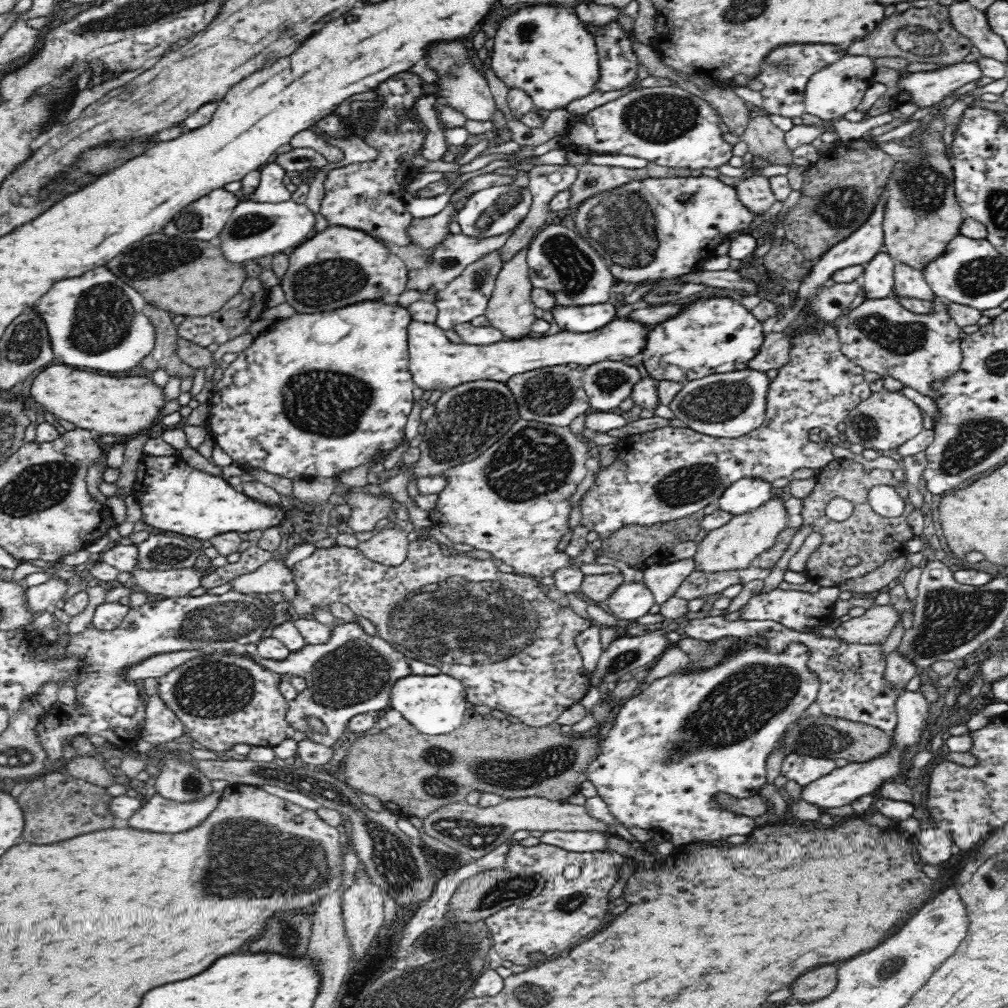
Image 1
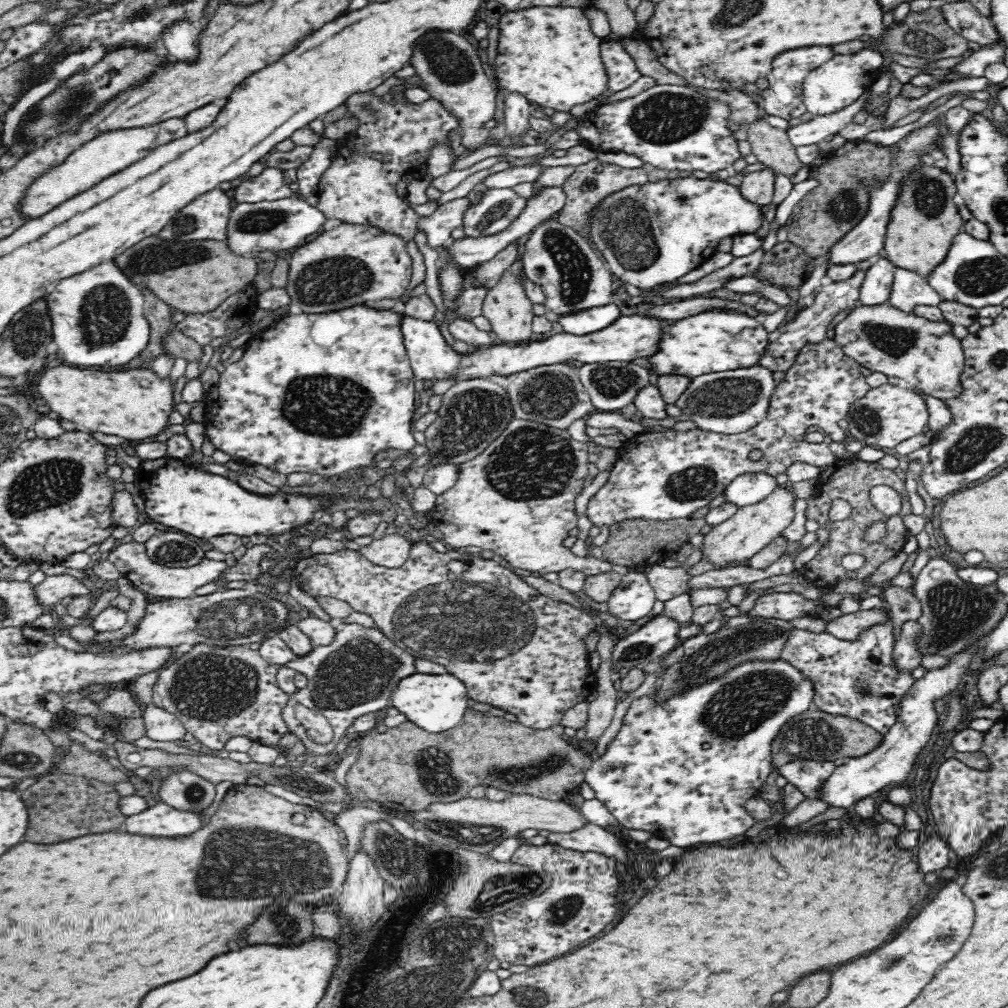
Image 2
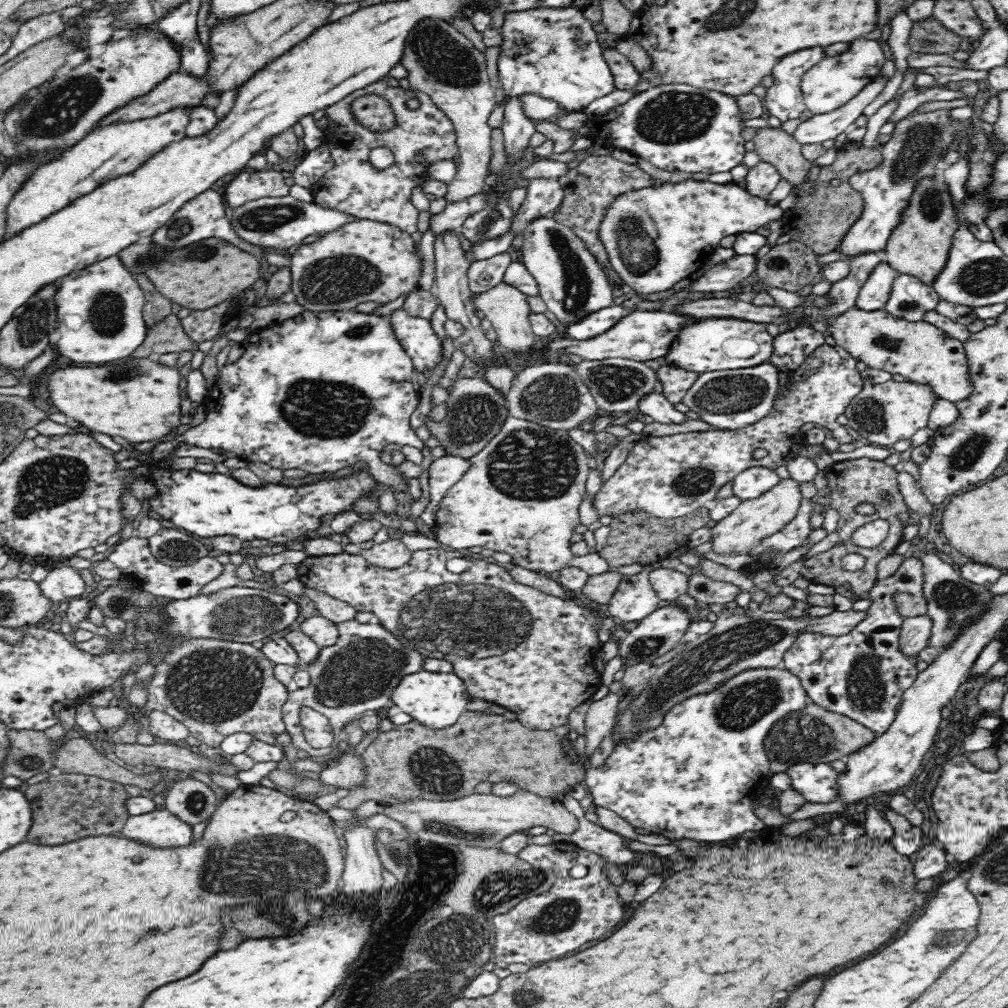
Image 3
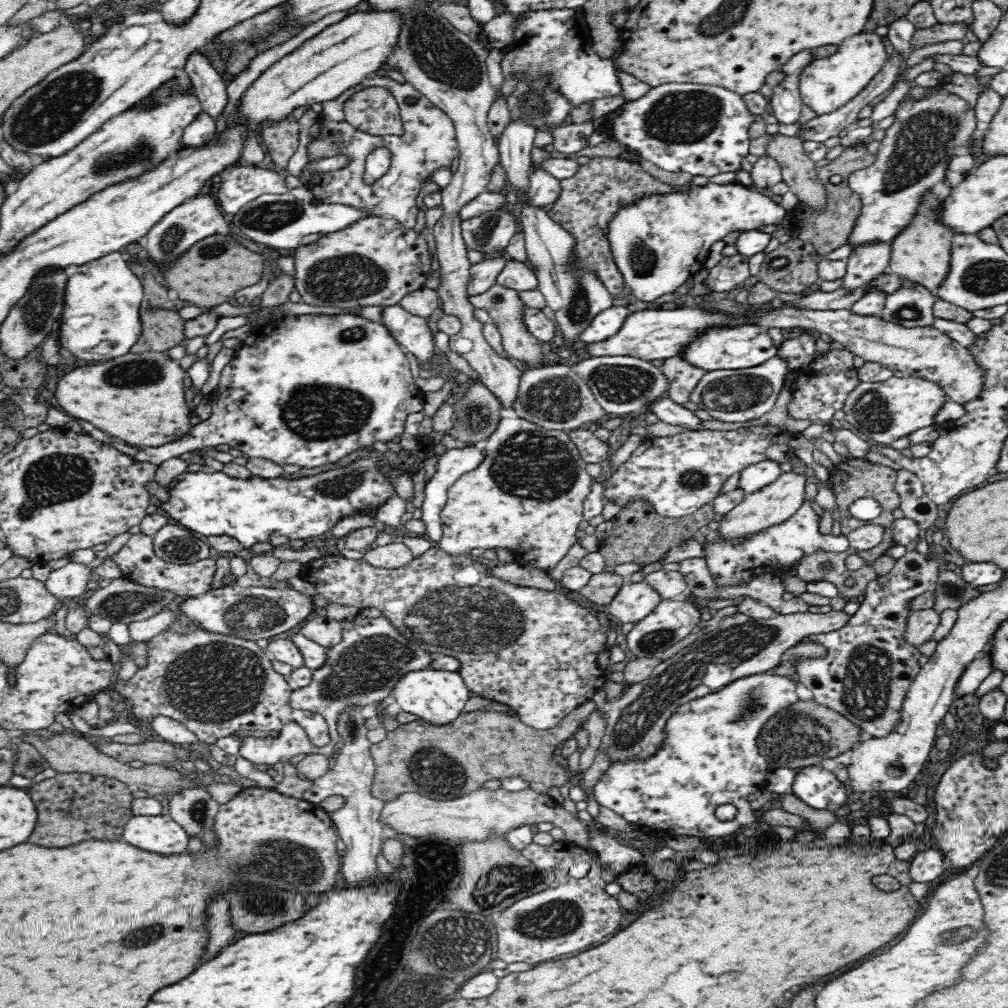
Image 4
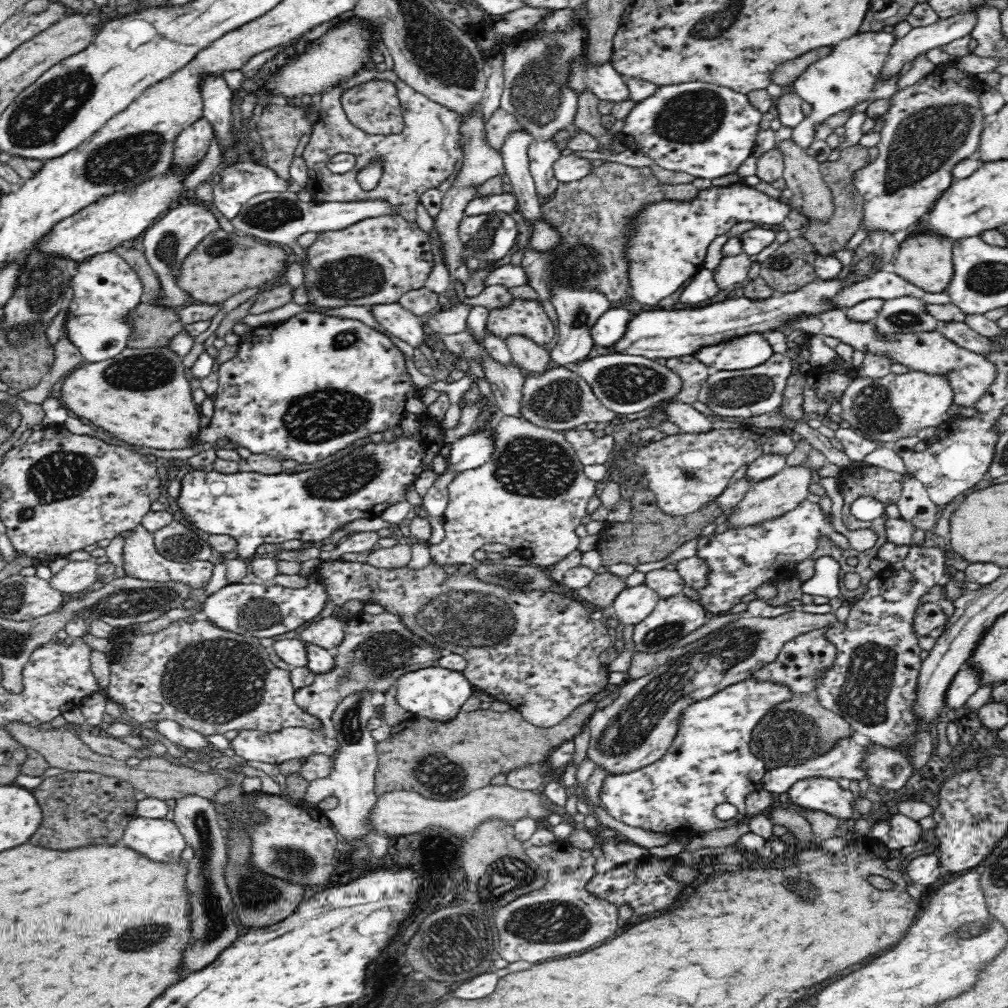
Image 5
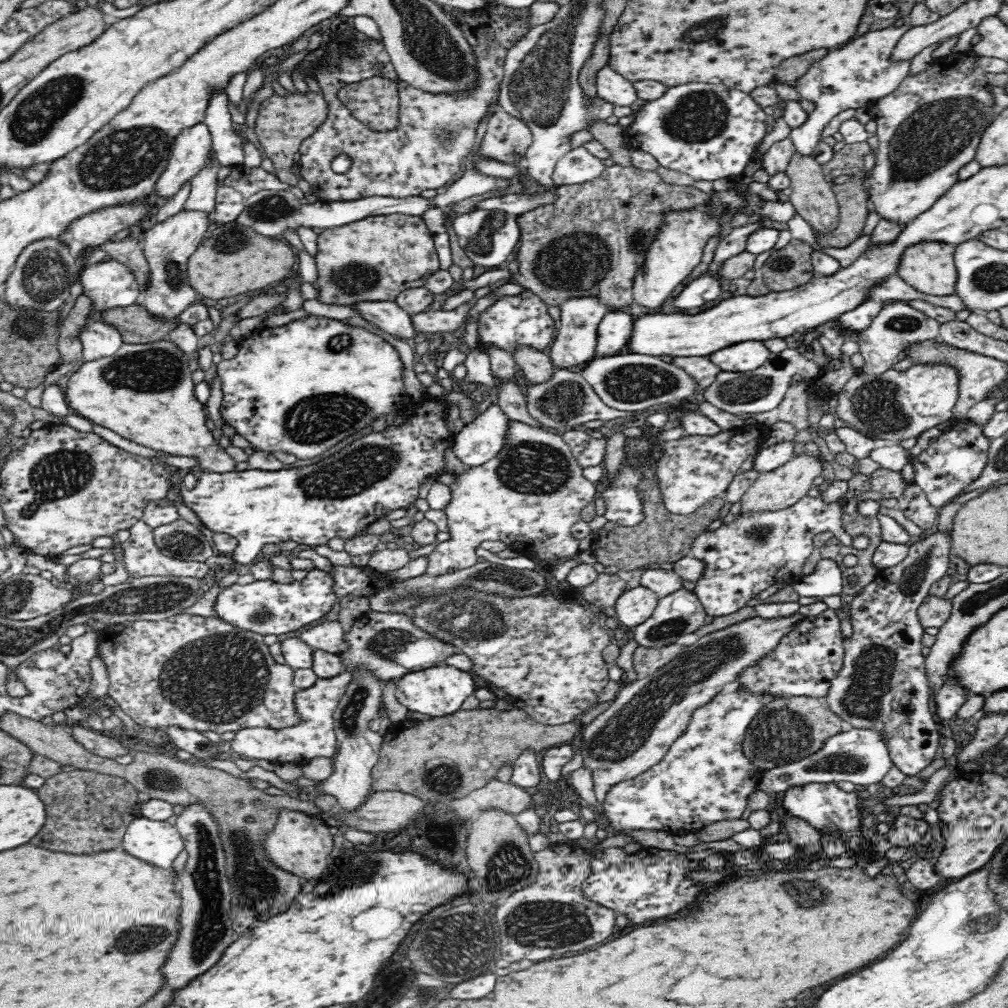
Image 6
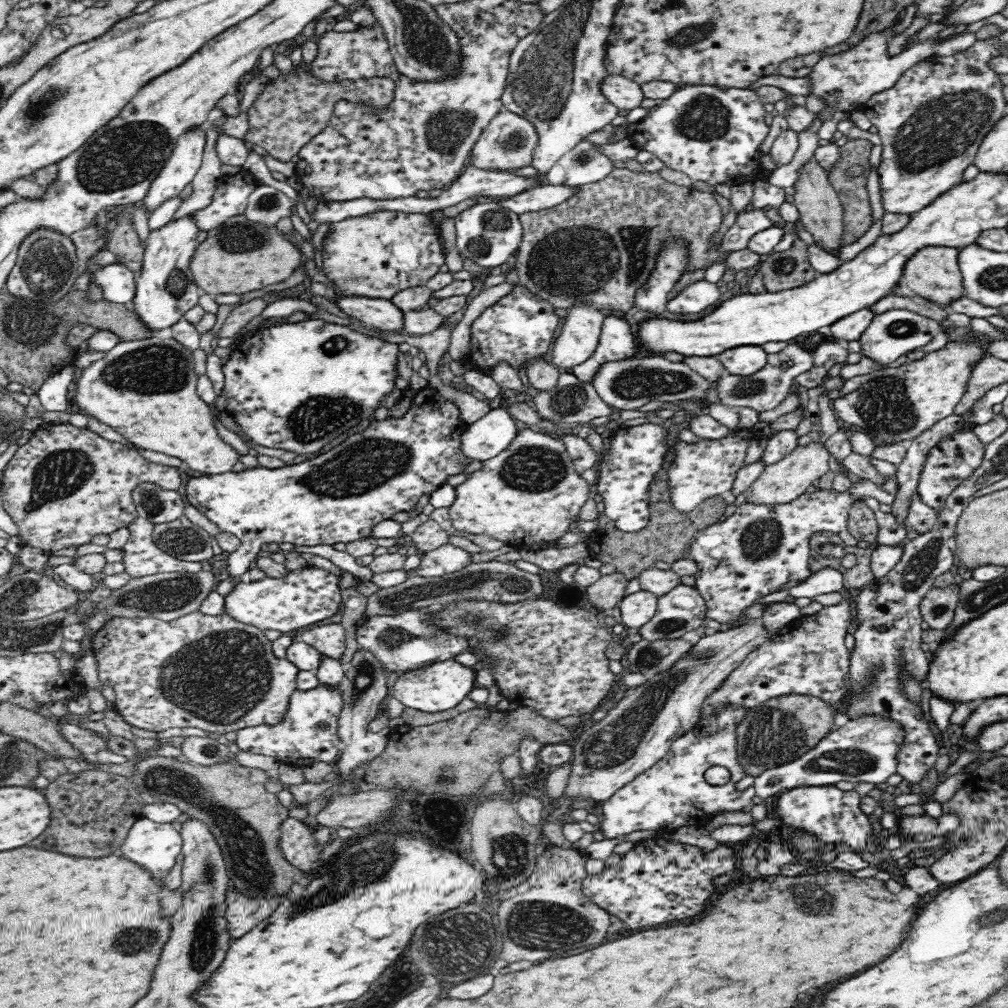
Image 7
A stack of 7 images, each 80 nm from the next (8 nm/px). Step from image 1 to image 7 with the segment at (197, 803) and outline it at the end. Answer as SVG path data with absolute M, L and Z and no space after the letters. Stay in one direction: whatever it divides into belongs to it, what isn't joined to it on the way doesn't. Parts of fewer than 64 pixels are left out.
M142 817L130 828L118 852L143 866L154 878L164 879L180 854L183 840L170 823Z

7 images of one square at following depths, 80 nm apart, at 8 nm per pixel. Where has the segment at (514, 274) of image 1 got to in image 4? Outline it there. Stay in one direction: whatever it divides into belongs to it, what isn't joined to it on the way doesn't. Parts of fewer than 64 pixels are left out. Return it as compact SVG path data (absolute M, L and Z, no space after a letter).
M496 284L489 291L470 297L470 302L476 309L482 309L490 315L490 319L500 332L507 358L511 357L531 365L542 366L542 343L533 334L530 334L526 323L524 323L526 306L518 291L506 288L502 284Z

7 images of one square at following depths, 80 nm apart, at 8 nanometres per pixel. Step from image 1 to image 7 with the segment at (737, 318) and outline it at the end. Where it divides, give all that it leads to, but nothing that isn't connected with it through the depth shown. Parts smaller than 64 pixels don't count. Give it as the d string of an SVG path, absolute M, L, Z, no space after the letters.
M738 346L717 355L717 360L730 374L754 374L767 364L769 355L760 346Z

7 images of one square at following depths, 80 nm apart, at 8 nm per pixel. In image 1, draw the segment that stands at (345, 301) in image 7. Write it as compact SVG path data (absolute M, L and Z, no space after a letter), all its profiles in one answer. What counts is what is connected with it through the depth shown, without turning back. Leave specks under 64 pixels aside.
M412 320L408 326L408 347L409 347L409 371L412 375L414 384L426 392L435 390L441 393L467 382L475 380L495 380L496 382L506 383L509 378L515 374L522 374L529 370L535 370L548 366L573 366L581 369L603 361L622 361L624 358L636 357L642 353L646 347L646 338L648 338L650 328L630 322L630 320L614 320L606 324L599 330L586 333L574 333L569 331L560 331L553 335L531 335L520 338L519 340L507 339L501 342L494 342L487 346L478 346L470 344L454 344L446 335L444 330L435 323L424 323Z

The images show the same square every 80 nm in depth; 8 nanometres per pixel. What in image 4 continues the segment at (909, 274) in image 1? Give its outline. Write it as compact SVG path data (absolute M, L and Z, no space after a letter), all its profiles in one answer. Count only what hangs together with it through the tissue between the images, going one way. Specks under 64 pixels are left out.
M904 279L903 286L888 295L879 314L882 319L910 328L932 326L935 320L934 304L938 299L934 292L922 284Z

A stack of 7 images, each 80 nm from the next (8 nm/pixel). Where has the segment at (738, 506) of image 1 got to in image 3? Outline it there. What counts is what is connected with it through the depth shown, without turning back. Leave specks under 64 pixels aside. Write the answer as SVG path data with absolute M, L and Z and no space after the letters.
M752 467L737 474L731 485L732 495L740 502L758 498L781 481L775 470L766 467Z

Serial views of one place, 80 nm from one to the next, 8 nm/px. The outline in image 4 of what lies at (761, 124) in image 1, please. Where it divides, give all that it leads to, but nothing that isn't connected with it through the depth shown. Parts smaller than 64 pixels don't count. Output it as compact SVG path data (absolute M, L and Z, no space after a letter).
M768 134L766 157L772 157L781 168L782 182L811 208L820 210L826 206L826 189L818 179L815 162L804 152L802 139L797 135Z

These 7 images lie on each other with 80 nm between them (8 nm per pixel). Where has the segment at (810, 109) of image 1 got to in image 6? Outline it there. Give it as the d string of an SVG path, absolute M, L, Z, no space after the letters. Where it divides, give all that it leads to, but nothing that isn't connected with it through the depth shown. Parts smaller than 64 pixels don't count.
M904 24L901 27L884 27L862 34L856 40L850 40L838 46L834 52L826 54L822 60L817 60L804 76L793 84L800 98L809 100L816 108L808 113L806 122L798 128L792 128L788 138L794 143L795 150L800 154L810 155L818 142L821 141L822 129L840 112L850 108L860 108L892 94L907 78L908 61L890 61L892 48L906 30L911 26Z

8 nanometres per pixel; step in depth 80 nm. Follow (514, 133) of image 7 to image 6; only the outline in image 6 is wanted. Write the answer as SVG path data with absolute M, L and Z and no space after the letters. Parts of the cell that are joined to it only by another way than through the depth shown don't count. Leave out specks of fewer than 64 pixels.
M499 108L489 118L479 154L495 158L500 162L512 162L513 152L525 156L526 148L532 144L532 131L519 118Z

